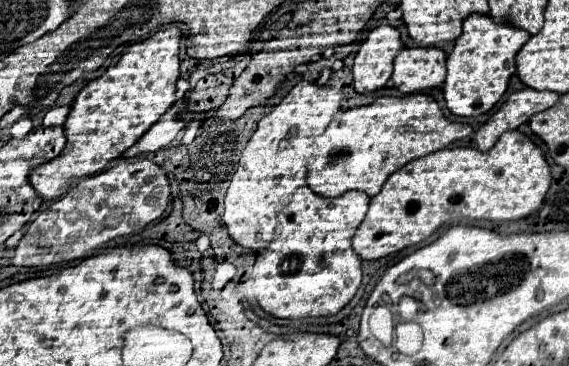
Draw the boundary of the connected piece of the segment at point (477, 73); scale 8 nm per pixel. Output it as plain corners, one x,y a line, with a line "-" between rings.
468,16
462,24
462,36
448,56
448,76
442,86
448,110
456,116
486,114
506,92
508,80
516,72
516,54
528,38
526,30
500,26
490,16

